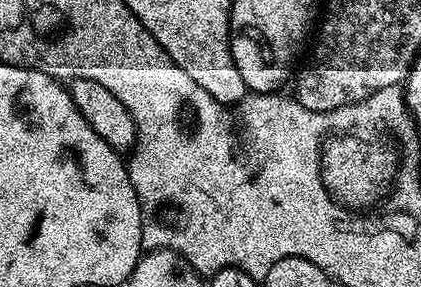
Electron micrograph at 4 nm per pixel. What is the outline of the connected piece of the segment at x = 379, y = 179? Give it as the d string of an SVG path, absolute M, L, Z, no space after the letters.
M331 136L321 152L322 182L331 197L351 211L366 211L377 206L389 194L400 164L400 153L395 146L393 149L390 145L373 145L362 137L365 136Z

